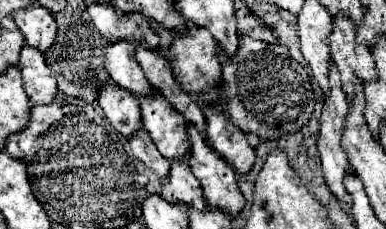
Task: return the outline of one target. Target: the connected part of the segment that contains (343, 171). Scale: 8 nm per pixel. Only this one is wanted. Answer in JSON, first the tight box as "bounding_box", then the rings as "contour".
{"bounding_box":[316,60,352,204],"contour":[[[330,60],[330,92],[324,96],[324,108],[322,108],[322,114],[320,114],[320,132],[318,132],[318,140],[316,140],[316,146],[318,146],[318,152],[320,152],[320,160],[322,160],[322,170],[324,170],[324,178],[326,178],[326,184],[330,188],[330,192],[340,200],[340,202],[346,202],[350,204],[350,196],[342,184],[342,178],[352,172],[350,164],[348,164],[348,156],[346,152],[342,150],[340,146],[340,136],[342,136],[342,130],[344,130],[344,116],[348,114],[348,102],[346,102],[346,94],[342,90],[342,84],[340,84],[340,72],[338,68],[334,66],[334,62]]]}

